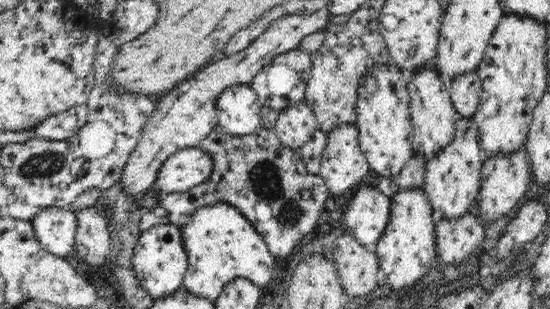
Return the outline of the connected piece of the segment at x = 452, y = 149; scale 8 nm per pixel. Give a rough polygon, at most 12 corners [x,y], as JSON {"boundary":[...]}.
{"boundary":[[472,119],[427,163],[435,219],[474,205],[485,154]]}

